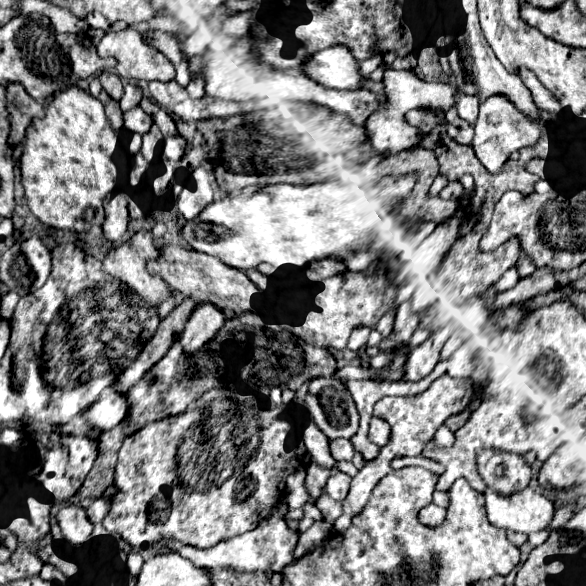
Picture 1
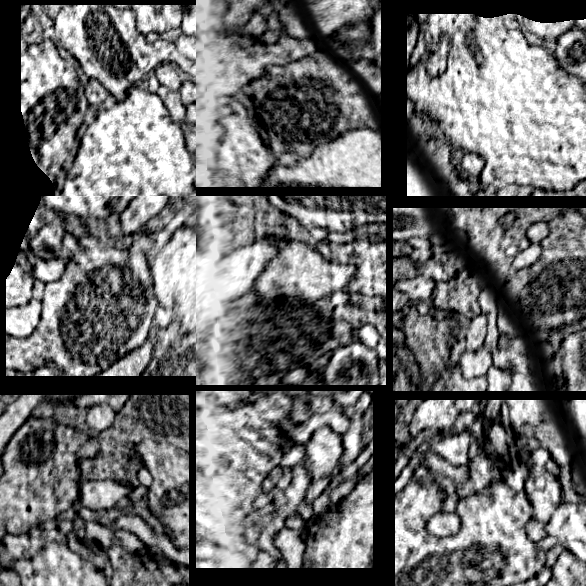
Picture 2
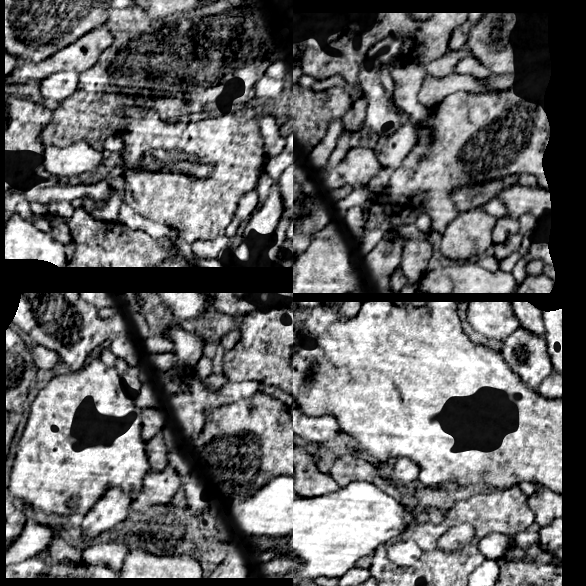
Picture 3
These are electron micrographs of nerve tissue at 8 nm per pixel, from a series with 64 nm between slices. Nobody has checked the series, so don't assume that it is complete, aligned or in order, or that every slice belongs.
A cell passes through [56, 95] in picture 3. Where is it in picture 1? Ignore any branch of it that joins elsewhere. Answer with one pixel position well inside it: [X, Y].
[108, 412]

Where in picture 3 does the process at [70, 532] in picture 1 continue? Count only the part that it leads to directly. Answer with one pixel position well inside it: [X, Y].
[78, 159]

